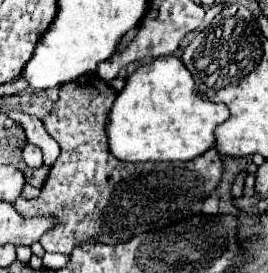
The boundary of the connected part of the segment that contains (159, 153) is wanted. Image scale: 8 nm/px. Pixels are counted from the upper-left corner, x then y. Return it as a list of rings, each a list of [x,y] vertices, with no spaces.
[[[165,56],[157,58],[151,64],[139,66],[129,78],[125,88],[117,94],[111,110],[109,110],[109,122],[107,122],[107,142],[109,150],[117,160],[127,162],[173,162],[173,160],[193,160],[207,152],[213,144],[213,132],[215,126],[225,122],[229,118],[229,108],[225,104],[215,104],[211,100],[205,100],[197,94],[195,82],[189,74],[189,70],[183,66],[183,62],[177,56]]]

